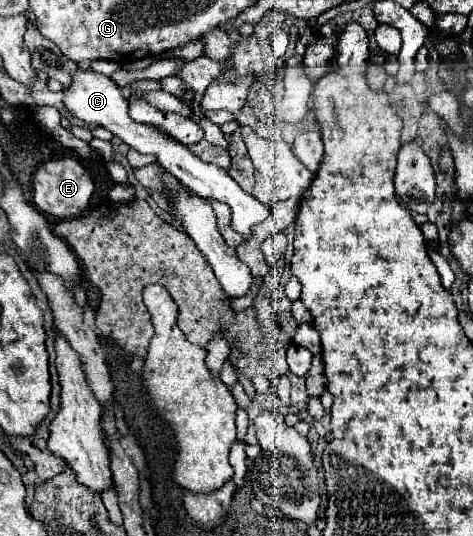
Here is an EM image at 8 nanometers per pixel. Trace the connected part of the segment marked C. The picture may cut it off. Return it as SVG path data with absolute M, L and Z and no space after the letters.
M76 70L72 74L72 86L64 92L64 106L66 110L82 120L88 126L104 126L114 136L124 140L128 146L142 154L154 154L158 156L158 162L174 176L178 178L186 188L190 188L194 194L200 194L202 198L214 198L220 202L226 202L232 208L232 228L248 240L254 234L254 226L262 224L272 212L262 202L258 202L252 194L244 192L236 180L228 176L222 168L214 164L202 162L198 156L194 156L186 146L180 146L170 136L162 136L154 126L138 124L128 116L128 100L124 98L122 90L104 74L92 72L92 70Z

